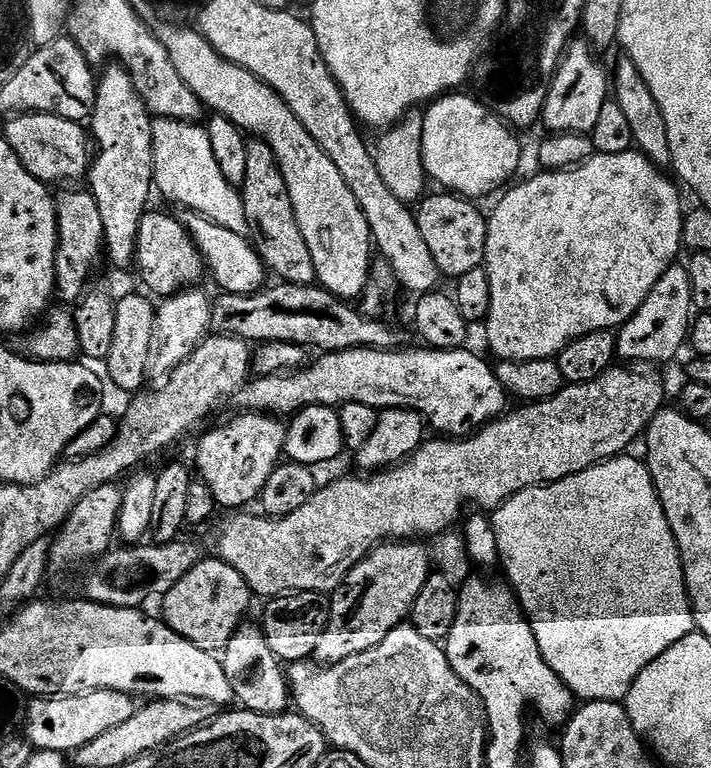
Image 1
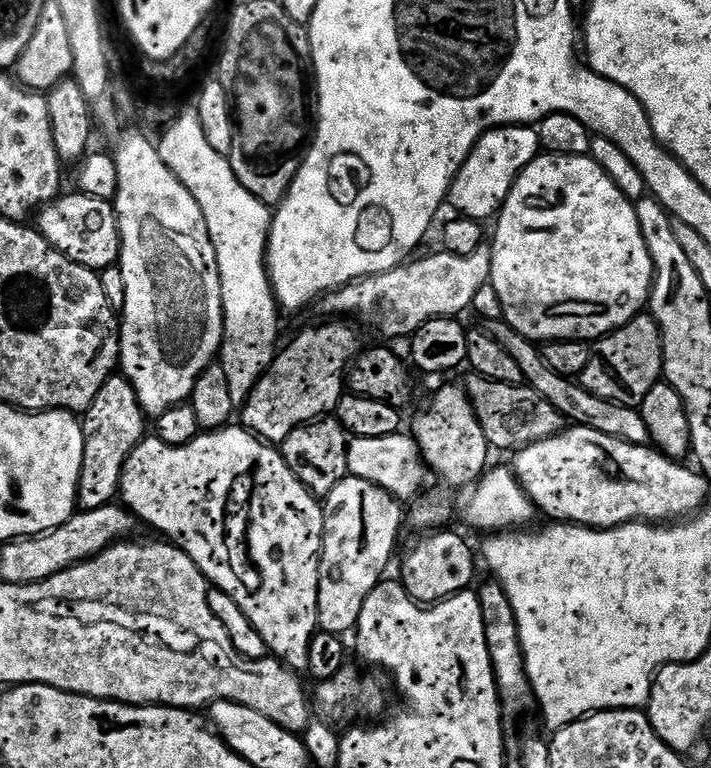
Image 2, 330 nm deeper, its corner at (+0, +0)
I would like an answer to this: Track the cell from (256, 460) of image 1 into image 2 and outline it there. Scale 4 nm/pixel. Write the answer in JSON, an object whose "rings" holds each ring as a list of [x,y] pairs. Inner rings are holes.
{"rings":[[[348,322],[332,323],[336,324],[308,328],[285,348],[281,347],[267,374],[239,409],[243,427],[269,445],[283,445],[284,439],[298,426],[335,413],[341,396],[345,395],[348,365],[356,359],[358,351],[356,332]]]}

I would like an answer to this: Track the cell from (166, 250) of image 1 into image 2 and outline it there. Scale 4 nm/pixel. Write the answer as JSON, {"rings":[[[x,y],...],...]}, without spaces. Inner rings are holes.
{"rings":[[[67,194],[61,195],[59,198],[52,201],[51,204],[45,204],[38,213],[38,231],[44,235],[57,248],[58,251],[66,258],[70,258],[74,262],[78,262],[82,266],[91,268],[93,270],[103,270],[115,265],[120,258],[120,221],[116,219],[116,209],[109,201],[103,200],[102,198],[94,198],[93,196],[85,196],[83,194],[75,194],[76,196],[67,196]]]}

